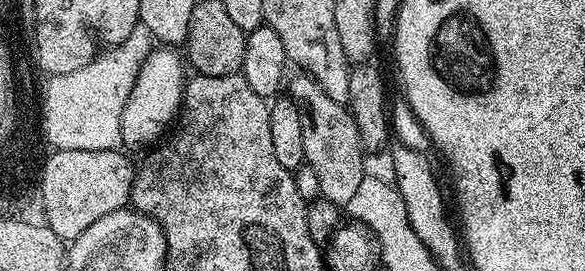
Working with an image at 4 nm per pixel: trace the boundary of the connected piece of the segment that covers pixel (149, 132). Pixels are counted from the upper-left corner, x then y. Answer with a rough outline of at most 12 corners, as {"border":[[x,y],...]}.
{"border":[[151,49],[120,116],[123,147],[153,147],[182,105],[183,55]]}

